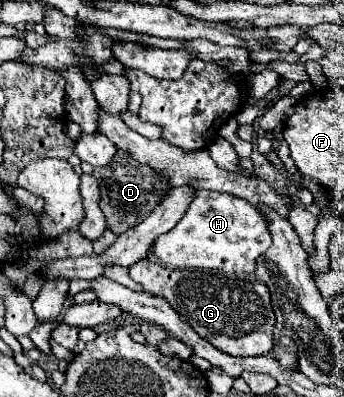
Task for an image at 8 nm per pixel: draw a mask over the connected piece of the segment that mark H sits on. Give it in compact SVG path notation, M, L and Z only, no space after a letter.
M199 190L195 200L189 204L187 214L179 220L179 224L159 236L153 244L155 256L159 258L161 264L167 268L211 268L211 270L221 270L225 274L253 274L257 266L257 258L271 246L271 234L263 220L259 220L259 212L251 208L245 200L239 200L237 196L227 196L223 192L209 192L209 190Z

